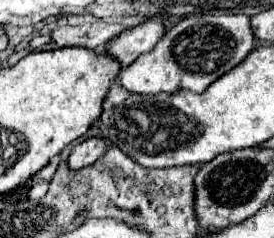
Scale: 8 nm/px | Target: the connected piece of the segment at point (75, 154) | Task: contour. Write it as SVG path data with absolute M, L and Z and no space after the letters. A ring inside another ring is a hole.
M89 138L81 144L77 144L69 158L67 158L67 166L71 170L79 170L79 168L85 168L85 166L91 166L93 162L97 162L105 152L107 152L107 142L103 138Z

